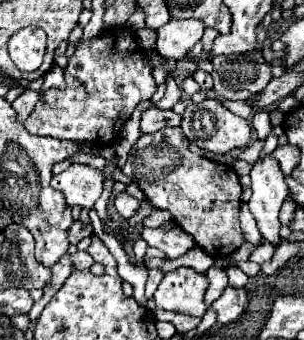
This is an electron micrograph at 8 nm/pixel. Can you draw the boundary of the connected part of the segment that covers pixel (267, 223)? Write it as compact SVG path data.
M264 157L256 161L250 177L252 177L252 197L248 201L248 207L254 219L258 221L264 241L278 247L280 245L278 213L280 213L282 201L288 197L284 175L276 159Z

